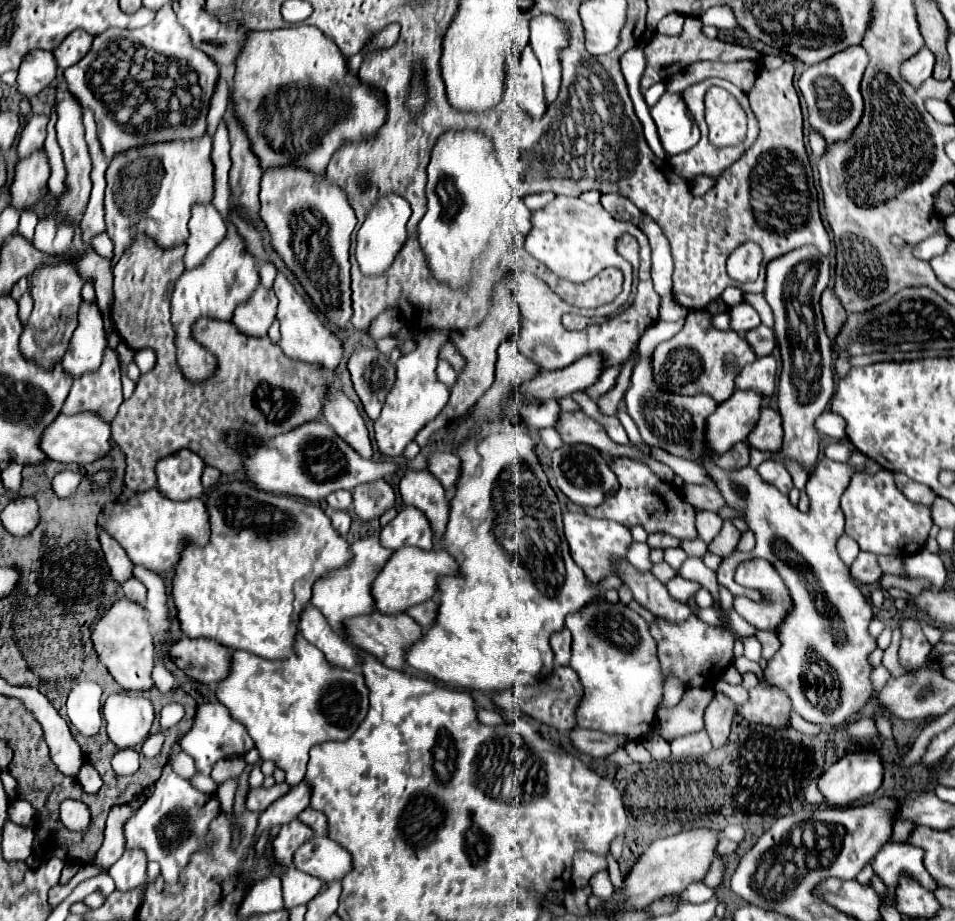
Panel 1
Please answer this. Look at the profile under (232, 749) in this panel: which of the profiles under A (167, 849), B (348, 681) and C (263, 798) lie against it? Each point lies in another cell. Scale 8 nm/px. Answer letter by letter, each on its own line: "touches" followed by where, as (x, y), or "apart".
A: touches (199, 791)
B: touches (236, 721)
C: apart

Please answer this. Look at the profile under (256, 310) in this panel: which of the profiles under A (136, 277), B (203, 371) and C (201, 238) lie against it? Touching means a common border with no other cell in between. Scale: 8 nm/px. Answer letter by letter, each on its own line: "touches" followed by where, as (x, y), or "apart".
A: touches (244, 333)
B: touches (244, 301)
C: apart

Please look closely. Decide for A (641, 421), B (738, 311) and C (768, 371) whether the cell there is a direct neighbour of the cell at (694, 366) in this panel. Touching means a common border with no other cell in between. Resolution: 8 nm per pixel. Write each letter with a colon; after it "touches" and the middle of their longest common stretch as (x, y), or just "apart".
A: touches (696, 394)
B: touches (736, 332)
C: touches (740, 371)

